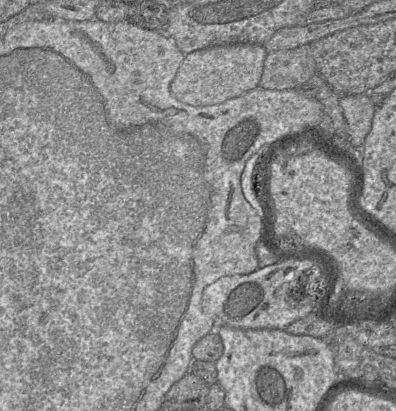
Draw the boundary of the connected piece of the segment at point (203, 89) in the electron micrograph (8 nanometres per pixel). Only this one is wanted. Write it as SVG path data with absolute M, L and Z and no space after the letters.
M236 43L215 45L185 54L170 84L170 91L179 101L192 106L220 104L259 86L268 51L264 45Z

